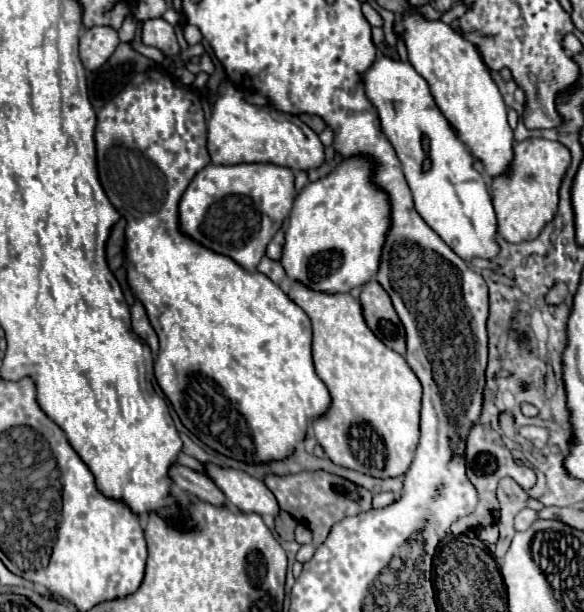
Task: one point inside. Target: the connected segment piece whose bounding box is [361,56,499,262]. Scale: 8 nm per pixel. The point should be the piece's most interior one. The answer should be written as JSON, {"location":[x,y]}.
{"location":[452,198]}

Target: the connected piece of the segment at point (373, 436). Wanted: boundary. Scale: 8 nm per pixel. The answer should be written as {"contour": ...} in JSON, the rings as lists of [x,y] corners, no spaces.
{"contour":[[[291,282],[289,300],[301,306],[313,324],[313,362],[317,376],[325,382],[331,394],[329,410],[313,420],[313,432],[325,454],[339,466],[371,474],[375,478],[389,478],[405,474],[411,466],[415,448],[419,444],[419,410],[421,410],[421,382],[405,362],[405,358],[387,348],[371,328],[365,324],[361,302],[351,294],[325,294],[305,288],[305,284]]]}

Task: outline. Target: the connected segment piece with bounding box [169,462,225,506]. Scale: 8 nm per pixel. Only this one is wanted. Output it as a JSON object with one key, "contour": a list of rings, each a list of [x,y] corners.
{"contour":[[[175,462],[169,468],[169,478],[171,478],[171,482],[173,482],[173,486],[177,490],[189,492],[191,496],[197,496],[199,500],[205,500],[205,502],[215,504],[215,506],[223,506],[225,504],[223,492],[201,472],[195,472],[195,470]]]}

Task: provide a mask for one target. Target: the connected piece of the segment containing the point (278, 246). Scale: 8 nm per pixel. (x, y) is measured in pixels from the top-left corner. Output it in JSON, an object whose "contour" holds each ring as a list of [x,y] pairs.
{"contour":[[[279,230],[279,232],[273,236],[273,240],[269,242],[269,246],[267,246],[267,256],[269,256],[271,260],[279,260],[281,254],[283,254],[283,230]]]}

